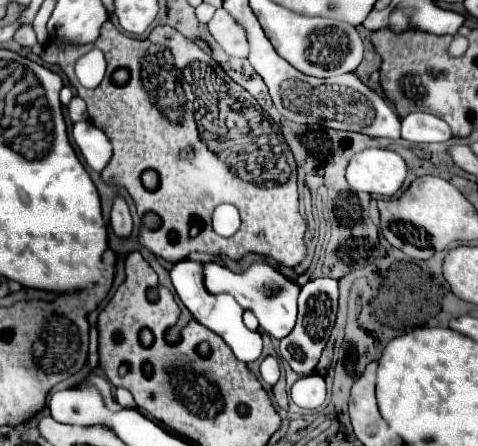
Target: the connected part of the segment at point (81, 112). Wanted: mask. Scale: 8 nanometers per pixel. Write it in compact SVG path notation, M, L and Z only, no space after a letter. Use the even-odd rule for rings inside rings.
M75 95L75 97L71 99L71 103L69 103L69 119L71 119L73 123L77 123L77 121L81 121L83 117L85 117L85 101Z

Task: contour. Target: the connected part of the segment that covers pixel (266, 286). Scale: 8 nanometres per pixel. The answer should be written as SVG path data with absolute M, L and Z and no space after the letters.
M267 261L253 263L245 273L231 273L227 269L217 269L219 265L205 265L205 287L231 293L243 309L251 309L259 319L263 331L275 339L283 339L295 327L297 317L297 295L299 287L275 271Z

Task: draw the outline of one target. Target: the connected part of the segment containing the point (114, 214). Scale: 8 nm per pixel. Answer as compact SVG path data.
M117 195L113 199L113 209L111 209L111 227L119 237L127 237L133 229L133 221L131 221L131 213L129 207L125 203L125 199L121 195Z

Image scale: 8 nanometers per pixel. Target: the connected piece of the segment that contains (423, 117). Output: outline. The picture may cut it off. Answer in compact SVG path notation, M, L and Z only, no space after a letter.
M411 113L403 119L401 137L411 143L431 143L431 141L417 141L417 139L445 139L445 141L449 141L453 135L451 135L449 125L443 119L439 119L431 113Z

